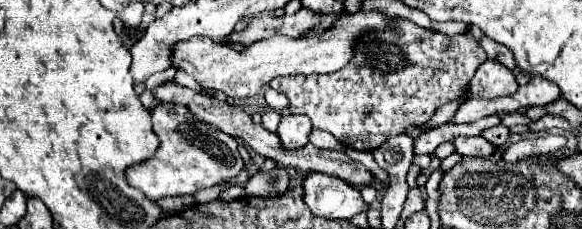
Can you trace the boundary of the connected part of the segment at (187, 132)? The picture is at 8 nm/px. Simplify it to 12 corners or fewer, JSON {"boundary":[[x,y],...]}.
{"boundary":[[185,105],[151,111],[161,147],[127,169],[149,199],[193,195],[245,167],[235,137]]}

